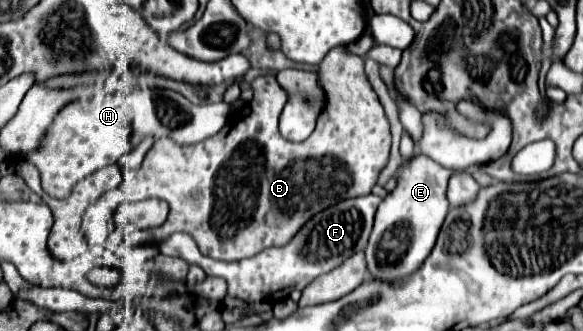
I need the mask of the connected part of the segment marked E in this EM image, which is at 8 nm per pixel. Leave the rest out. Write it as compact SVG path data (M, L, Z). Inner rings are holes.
M415 155L405 163L403 169L397 171L399 183L379 205L375 227L365 249L367 271L373 279L379 279L383 283L397 283L423 265L435 247L439 229L449 211L445 189L451 175L451 169L441 167L425 155Z

